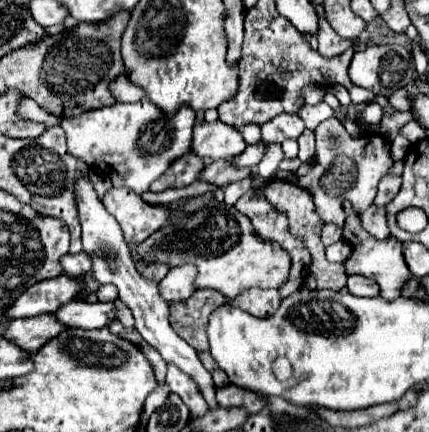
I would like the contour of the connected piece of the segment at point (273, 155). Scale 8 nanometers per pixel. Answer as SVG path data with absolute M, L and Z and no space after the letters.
M272 149L270 153L266 153L264 155L264 159L258 163L258 167L256 167L256 173L258 175L262 175L264 179L272 179L272 175L276 173L276 169L278 169L278 163L282 161L282 149Z

